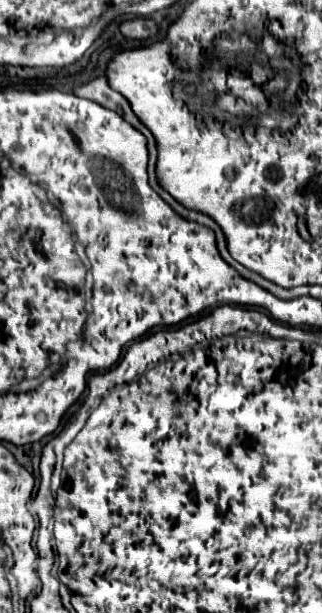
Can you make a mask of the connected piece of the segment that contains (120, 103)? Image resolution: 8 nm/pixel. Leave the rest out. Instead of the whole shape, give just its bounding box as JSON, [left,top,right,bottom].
[73,76,157,160]

